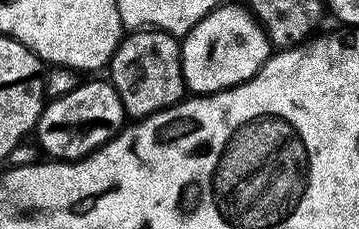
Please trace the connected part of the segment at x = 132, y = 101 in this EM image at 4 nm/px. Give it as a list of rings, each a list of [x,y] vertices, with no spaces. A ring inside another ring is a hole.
[[[139,30],[128,36],[131,37],[120,46],[109,73],[128,117],[135,122],[148,120],[153,114],[161,114],[188,99],[182,43],[168,32],[158,30]]]

